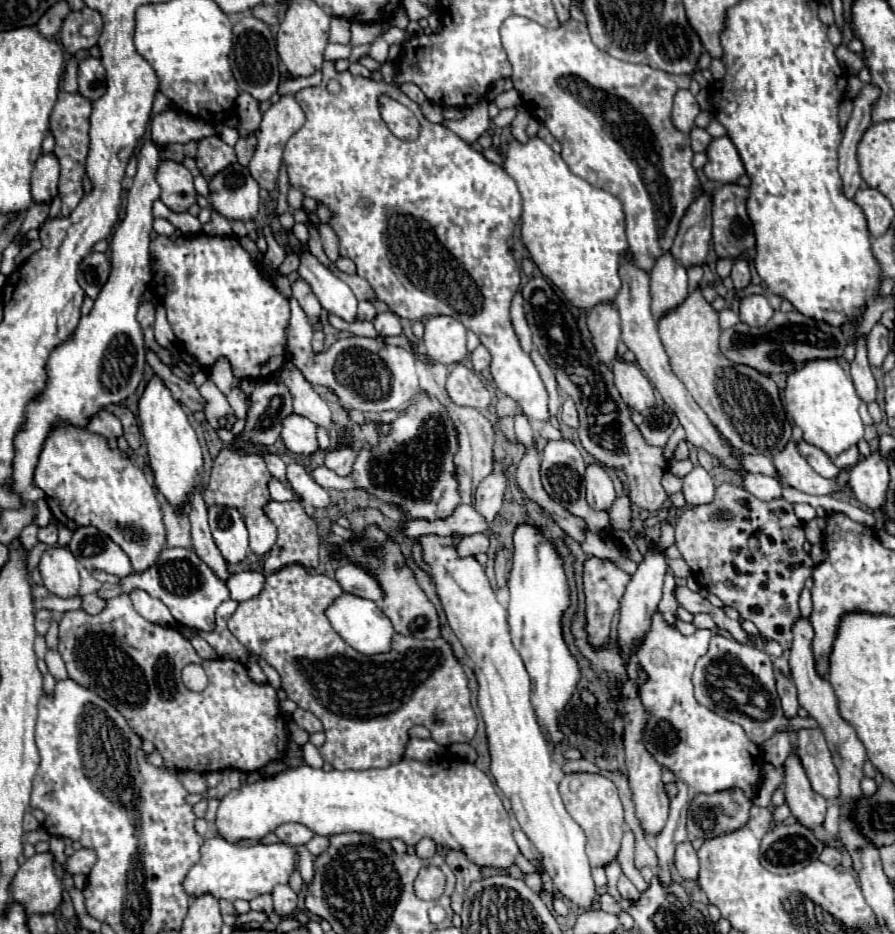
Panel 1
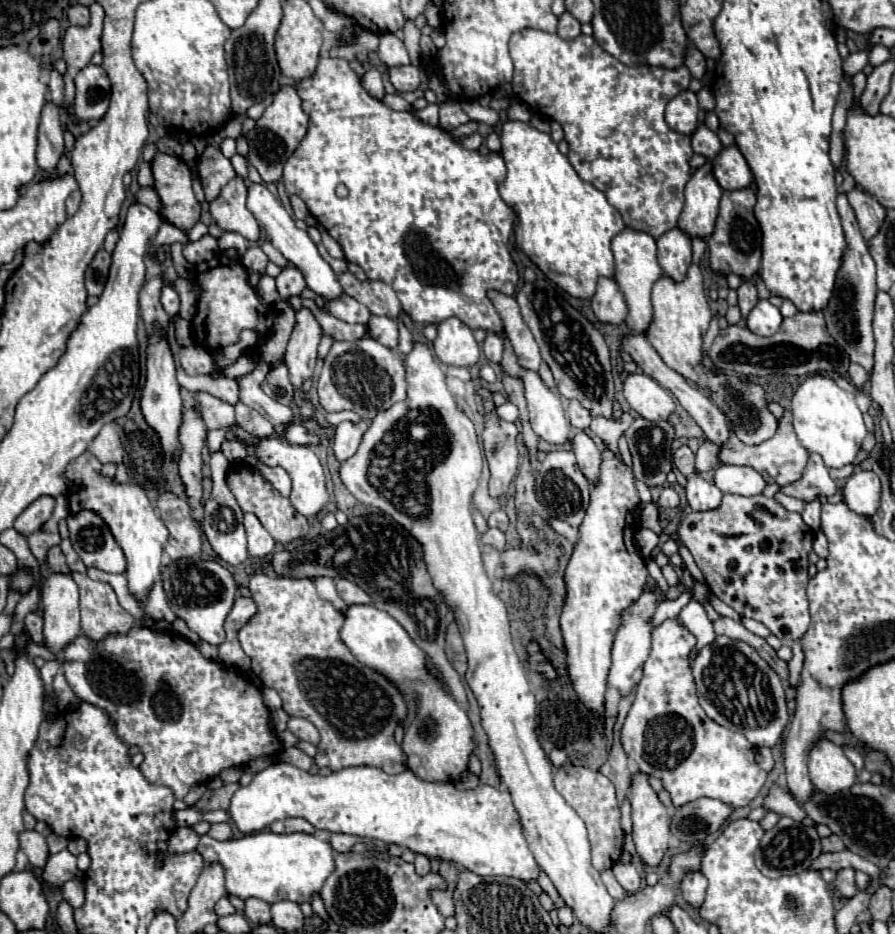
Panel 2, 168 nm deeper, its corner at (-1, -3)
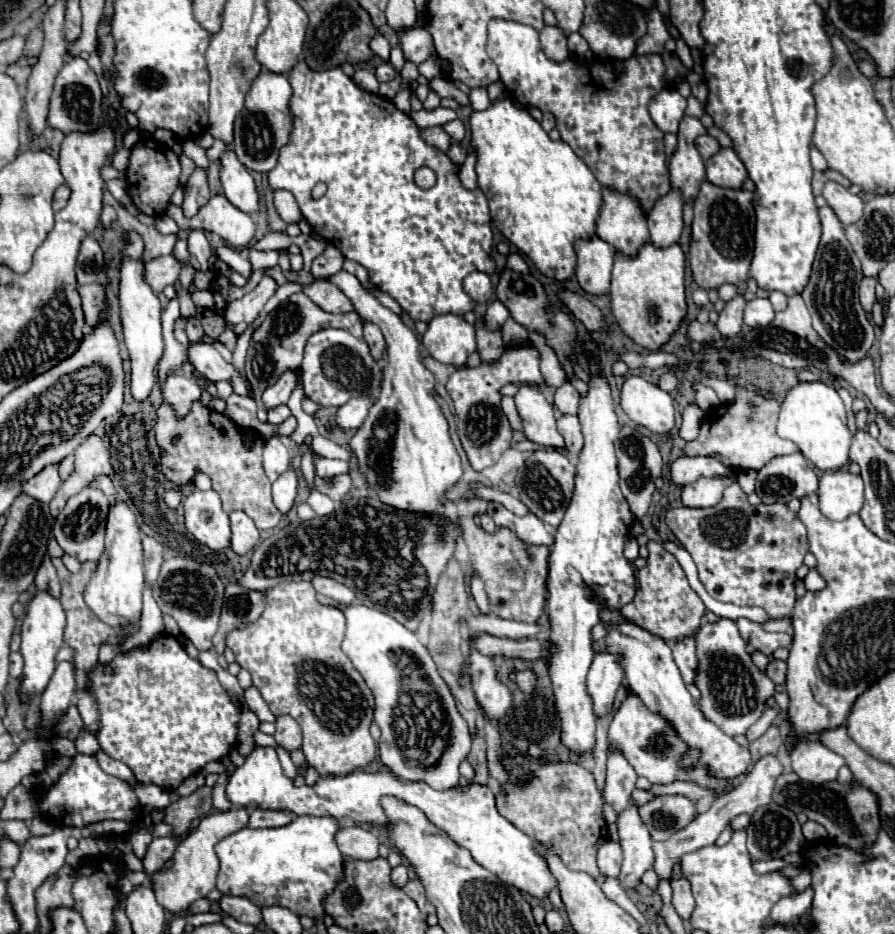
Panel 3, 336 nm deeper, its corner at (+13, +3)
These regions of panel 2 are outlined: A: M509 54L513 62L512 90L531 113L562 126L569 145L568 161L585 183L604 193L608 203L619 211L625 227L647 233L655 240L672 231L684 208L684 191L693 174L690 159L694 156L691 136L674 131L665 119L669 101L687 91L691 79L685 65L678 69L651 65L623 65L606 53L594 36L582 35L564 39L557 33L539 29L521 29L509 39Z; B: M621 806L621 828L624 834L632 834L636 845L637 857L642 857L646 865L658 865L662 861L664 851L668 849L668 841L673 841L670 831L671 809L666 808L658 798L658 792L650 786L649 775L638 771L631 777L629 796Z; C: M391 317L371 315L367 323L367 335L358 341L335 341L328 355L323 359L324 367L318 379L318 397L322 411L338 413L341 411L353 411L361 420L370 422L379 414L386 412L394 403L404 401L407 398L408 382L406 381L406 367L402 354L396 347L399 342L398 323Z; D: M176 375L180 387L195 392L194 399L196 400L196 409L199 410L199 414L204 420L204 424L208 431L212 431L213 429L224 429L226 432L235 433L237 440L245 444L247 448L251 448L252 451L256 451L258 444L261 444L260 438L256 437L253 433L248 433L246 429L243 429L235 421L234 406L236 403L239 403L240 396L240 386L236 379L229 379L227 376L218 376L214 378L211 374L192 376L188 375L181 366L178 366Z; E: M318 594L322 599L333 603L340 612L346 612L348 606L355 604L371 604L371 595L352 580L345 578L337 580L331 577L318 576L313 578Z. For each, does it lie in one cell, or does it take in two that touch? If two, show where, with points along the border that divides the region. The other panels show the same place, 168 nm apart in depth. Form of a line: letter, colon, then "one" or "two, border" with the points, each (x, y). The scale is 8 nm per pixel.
A: one
B: two, border (628, 797), (632, 824), (631, 832)
C: two, border (367, 335), (375, 338), (385, 346), (395, 349)
D: two, border (195, 392), (197, 390), (204, 390), (233, 406)
E: two, border (335, 580), (337, 594), (349, 605)

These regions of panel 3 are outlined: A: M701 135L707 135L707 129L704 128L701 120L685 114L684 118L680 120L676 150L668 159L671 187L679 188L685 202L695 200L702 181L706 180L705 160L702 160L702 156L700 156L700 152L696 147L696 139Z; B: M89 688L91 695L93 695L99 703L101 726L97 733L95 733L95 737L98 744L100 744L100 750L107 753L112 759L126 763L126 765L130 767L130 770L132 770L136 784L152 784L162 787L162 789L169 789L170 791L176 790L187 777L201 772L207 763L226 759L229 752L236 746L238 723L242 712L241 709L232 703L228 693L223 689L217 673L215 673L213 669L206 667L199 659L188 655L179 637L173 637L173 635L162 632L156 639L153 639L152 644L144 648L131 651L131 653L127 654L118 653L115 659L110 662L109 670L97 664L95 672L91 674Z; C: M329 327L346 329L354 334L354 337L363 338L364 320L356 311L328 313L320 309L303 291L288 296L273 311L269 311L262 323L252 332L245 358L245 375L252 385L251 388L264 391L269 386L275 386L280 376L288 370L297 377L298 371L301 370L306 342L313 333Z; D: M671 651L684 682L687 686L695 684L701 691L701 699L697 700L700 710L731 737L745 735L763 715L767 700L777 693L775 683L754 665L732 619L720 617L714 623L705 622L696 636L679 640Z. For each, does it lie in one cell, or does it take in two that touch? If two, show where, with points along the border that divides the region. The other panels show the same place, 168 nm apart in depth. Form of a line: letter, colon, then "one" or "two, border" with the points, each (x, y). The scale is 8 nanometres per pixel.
A: one
B: one
C: one
D: two, border (695, 636), (696, 655), (698, 657), (698, 672), (695, 676), (695, 683)

